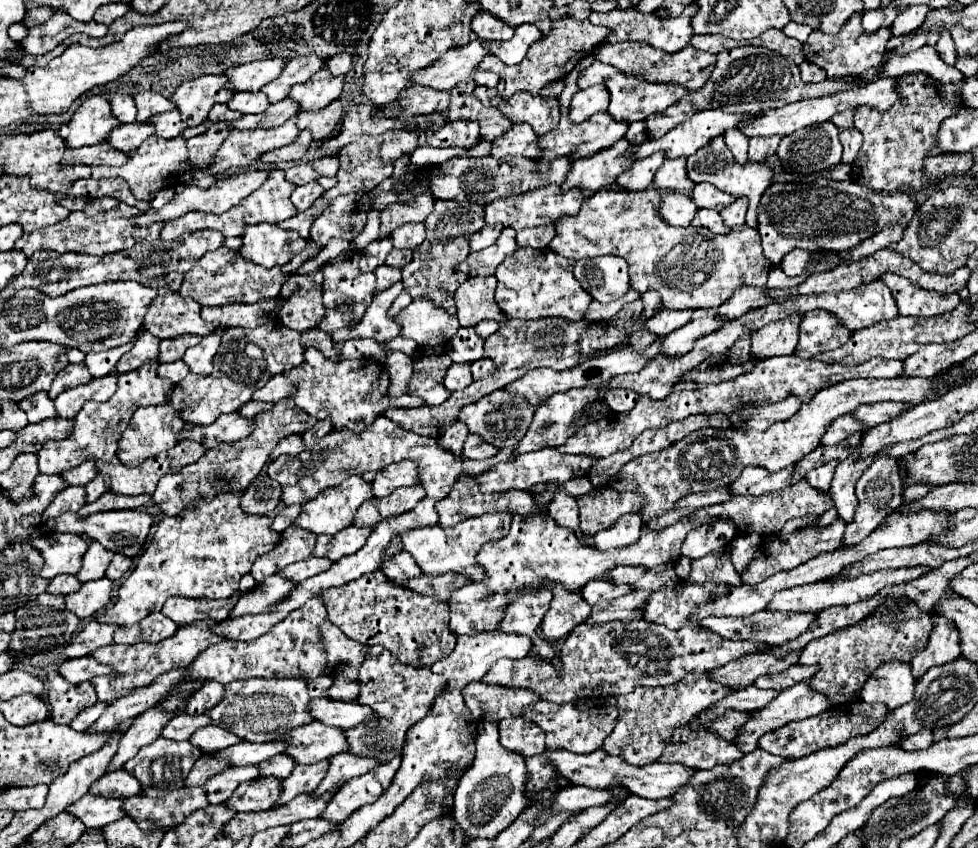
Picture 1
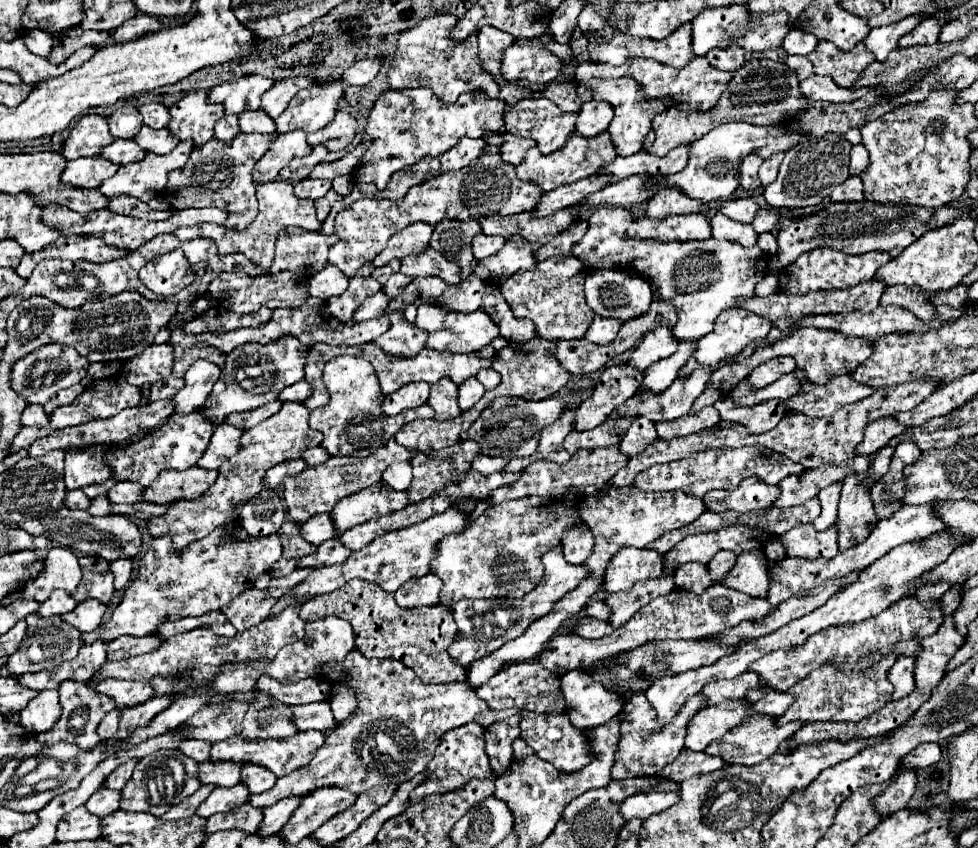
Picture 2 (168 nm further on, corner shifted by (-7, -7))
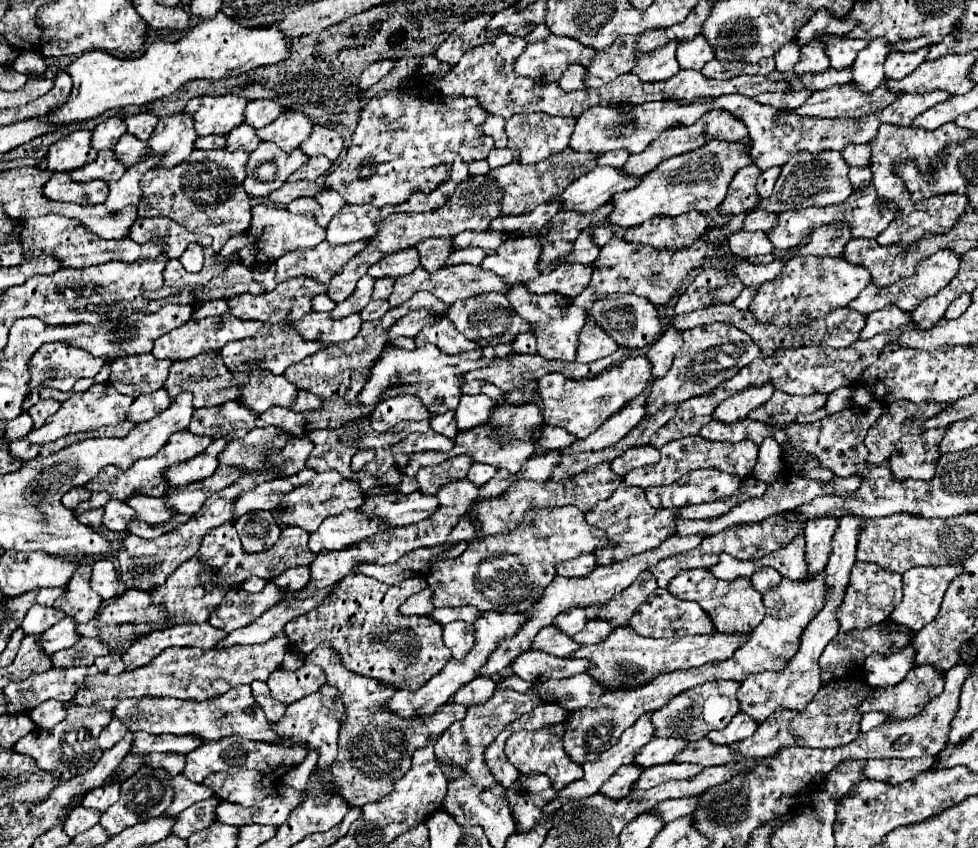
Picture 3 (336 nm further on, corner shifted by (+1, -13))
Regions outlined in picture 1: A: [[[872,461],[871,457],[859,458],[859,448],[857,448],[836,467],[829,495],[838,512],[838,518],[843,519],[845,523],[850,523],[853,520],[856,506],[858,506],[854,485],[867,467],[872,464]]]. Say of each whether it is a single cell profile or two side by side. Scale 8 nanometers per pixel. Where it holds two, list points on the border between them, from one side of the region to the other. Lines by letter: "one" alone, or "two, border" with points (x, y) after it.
A: one

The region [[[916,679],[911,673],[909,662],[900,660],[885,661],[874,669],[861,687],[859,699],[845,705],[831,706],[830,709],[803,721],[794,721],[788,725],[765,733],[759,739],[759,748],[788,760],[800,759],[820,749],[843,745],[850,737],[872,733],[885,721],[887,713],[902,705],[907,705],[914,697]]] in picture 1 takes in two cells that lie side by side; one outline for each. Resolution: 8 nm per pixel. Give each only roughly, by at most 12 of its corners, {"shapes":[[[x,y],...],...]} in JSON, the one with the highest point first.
{"shapes":[[[885,661],[859,698],[892,711],[912,701],[909,662]],[[853,700],[765,733],[788,760],[843,745],[885,721],[883,702]]]}

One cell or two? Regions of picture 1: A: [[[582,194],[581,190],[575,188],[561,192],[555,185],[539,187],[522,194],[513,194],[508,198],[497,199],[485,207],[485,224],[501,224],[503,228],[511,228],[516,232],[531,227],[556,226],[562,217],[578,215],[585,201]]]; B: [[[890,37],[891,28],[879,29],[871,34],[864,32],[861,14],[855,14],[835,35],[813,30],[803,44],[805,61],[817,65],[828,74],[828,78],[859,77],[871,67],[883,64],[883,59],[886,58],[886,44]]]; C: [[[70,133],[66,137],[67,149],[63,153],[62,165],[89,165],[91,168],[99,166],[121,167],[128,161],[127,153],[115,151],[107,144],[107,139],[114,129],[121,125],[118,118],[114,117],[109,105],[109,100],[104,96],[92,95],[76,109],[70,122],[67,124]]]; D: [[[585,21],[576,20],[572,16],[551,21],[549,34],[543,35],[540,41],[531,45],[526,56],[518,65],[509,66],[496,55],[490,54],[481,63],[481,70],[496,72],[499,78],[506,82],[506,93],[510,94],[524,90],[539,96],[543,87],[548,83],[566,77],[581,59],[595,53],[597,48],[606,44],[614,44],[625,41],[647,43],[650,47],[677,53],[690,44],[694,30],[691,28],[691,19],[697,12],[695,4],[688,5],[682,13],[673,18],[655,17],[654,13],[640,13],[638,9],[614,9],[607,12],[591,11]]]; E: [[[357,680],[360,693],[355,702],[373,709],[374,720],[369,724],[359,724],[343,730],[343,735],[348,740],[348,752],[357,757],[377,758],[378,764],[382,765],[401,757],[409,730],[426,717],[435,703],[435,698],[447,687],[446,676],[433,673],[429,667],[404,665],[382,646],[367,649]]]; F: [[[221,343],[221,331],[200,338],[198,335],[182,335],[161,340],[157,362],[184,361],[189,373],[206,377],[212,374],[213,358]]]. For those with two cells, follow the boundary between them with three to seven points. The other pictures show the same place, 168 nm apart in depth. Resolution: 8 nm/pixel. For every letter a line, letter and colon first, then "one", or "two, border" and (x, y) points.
A: one
B: one
C: two, border (106, 142), (86, 145), (67, 148)
D: two, border (588, 18), (592, 25), (604, 25), (610, 31), (600, 43), (601, 45)
E: one
F: two, border (202, 338), (197, 344), (190, 346), (183, 353), (181, 359)

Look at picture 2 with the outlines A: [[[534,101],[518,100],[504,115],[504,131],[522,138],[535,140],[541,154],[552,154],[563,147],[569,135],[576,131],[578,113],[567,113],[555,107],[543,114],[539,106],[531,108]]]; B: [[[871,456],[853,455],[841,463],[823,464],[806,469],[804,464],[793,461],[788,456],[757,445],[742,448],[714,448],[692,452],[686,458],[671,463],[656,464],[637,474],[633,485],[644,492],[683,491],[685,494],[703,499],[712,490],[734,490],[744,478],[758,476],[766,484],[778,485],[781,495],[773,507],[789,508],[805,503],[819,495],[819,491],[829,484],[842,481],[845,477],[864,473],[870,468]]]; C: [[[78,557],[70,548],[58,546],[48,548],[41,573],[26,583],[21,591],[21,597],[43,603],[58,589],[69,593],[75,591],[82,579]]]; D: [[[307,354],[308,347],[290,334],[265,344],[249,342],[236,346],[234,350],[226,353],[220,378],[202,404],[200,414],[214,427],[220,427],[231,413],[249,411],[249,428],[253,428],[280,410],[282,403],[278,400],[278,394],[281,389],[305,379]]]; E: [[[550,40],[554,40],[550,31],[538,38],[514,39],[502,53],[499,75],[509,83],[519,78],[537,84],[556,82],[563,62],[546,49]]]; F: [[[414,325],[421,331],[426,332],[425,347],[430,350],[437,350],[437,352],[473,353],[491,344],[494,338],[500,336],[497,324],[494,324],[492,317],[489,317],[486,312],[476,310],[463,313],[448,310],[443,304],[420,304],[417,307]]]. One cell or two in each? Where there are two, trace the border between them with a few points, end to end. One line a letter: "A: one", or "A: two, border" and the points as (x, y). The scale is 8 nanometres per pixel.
A: one
B: two, border (806, 469), (799, 474), (787, 475), (778, 485)
C: one
D: two, border (277, 399), (262, 404), (248, 410)
E: one
F: one

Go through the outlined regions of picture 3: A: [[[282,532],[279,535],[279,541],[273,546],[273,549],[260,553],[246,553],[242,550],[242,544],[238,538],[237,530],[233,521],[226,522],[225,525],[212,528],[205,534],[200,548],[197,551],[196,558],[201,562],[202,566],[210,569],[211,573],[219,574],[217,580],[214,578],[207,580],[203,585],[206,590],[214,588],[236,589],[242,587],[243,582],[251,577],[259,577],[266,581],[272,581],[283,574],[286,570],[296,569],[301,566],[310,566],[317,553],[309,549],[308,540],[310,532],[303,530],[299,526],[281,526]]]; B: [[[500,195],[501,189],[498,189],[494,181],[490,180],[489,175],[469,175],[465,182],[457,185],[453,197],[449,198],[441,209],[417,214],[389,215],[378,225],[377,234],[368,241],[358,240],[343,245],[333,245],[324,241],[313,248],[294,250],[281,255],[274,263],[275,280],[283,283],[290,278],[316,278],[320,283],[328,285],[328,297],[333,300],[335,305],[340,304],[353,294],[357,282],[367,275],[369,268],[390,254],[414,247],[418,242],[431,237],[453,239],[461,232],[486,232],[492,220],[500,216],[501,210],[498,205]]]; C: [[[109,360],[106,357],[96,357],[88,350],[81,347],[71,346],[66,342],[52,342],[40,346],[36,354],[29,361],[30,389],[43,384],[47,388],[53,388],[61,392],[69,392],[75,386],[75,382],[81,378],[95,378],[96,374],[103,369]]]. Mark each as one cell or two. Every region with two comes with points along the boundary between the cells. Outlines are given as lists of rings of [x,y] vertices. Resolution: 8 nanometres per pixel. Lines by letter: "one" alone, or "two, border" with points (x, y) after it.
A: one
B: two, border (368, 240), (367, 245), (344, 264), (343, 268), (328, 282), (328, 285)
C: one

